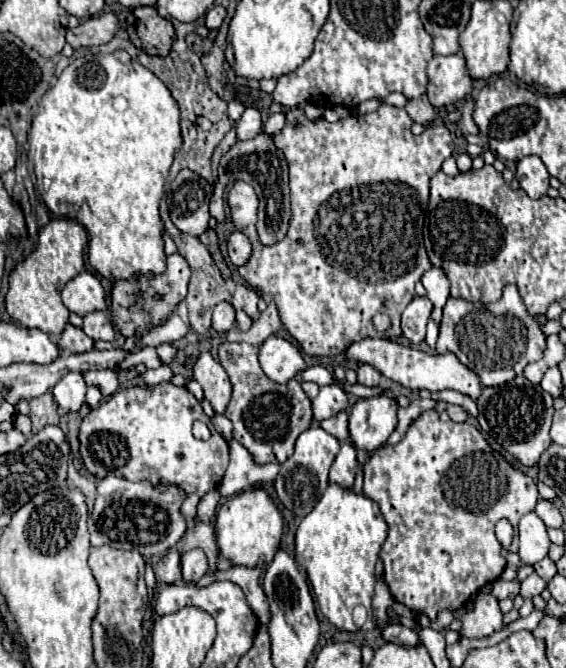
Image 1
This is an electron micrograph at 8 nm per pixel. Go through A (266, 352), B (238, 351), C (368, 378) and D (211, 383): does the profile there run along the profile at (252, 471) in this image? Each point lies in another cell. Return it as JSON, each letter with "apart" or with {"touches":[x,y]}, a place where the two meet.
{"A":"apart","B":{"touches":[253,455]},"C":"apart","D":"apart"}

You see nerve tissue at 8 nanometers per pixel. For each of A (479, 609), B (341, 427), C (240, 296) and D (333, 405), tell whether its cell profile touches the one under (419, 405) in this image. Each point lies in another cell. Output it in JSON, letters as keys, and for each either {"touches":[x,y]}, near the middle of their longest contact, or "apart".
{"A":"apart","B":"apart","C":"apart","D":"apart"}

